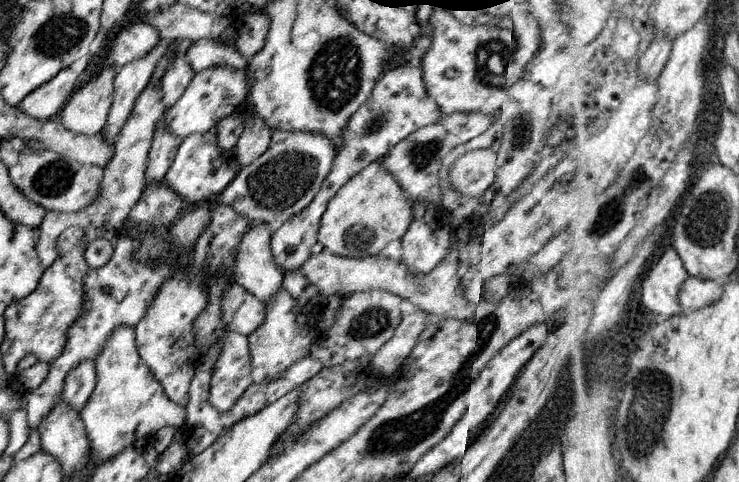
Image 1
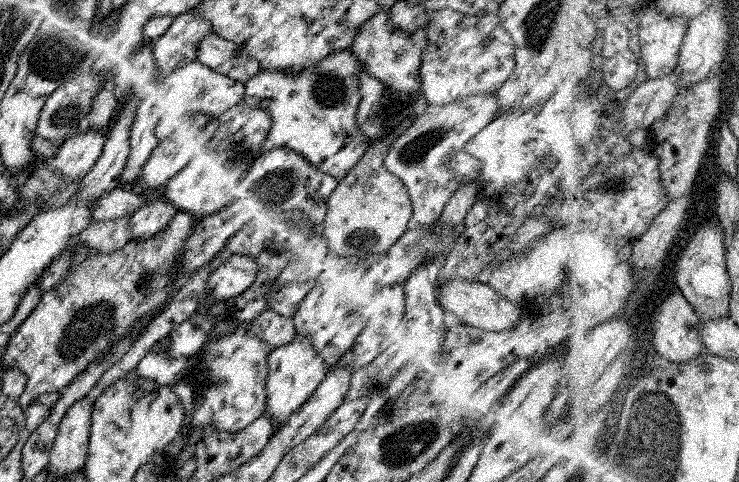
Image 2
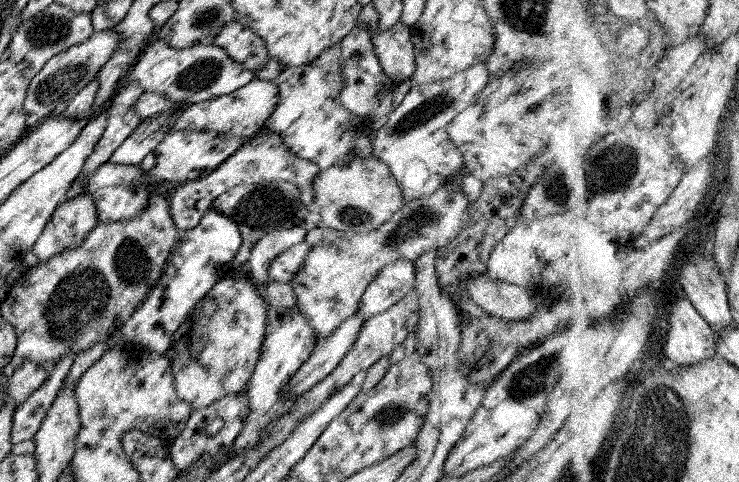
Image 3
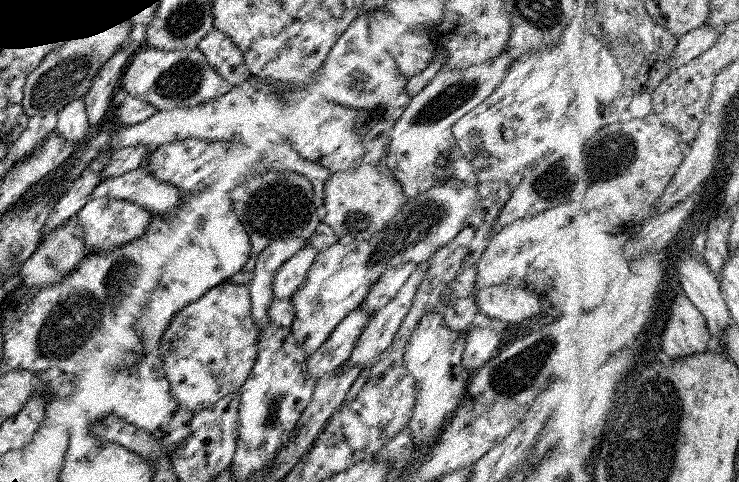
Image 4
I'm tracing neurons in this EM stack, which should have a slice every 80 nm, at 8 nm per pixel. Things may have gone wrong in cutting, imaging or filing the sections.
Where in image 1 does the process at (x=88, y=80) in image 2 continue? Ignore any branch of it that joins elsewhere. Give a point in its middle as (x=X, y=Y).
(x=44, y=103)

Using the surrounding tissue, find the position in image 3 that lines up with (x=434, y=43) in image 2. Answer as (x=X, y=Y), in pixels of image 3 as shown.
(x=424, y=24)

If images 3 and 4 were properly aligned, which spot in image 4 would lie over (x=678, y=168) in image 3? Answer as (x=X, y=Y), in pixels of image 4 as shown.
(x=680, y=157)

